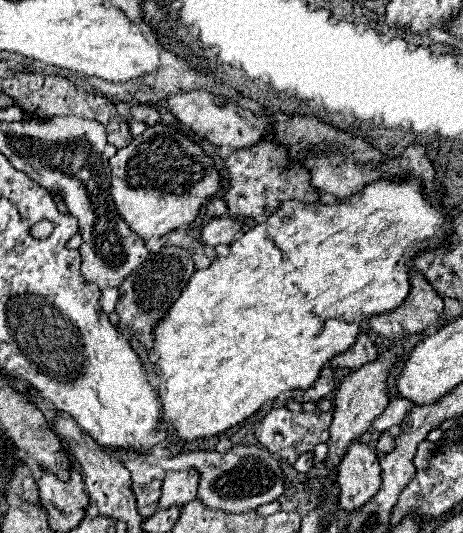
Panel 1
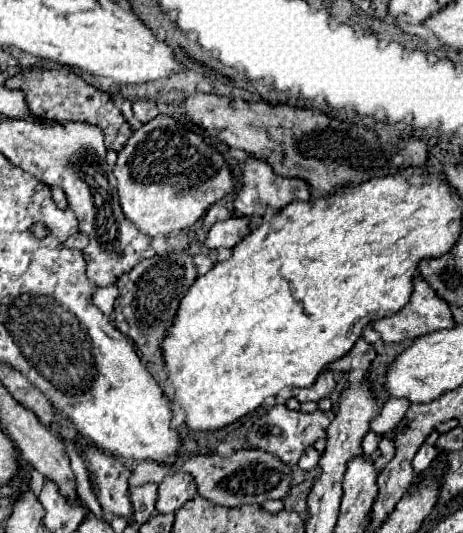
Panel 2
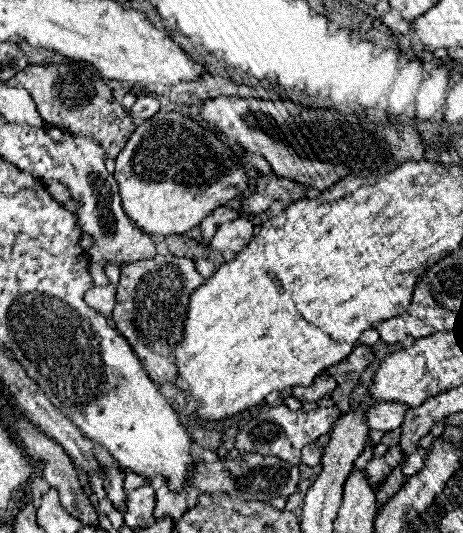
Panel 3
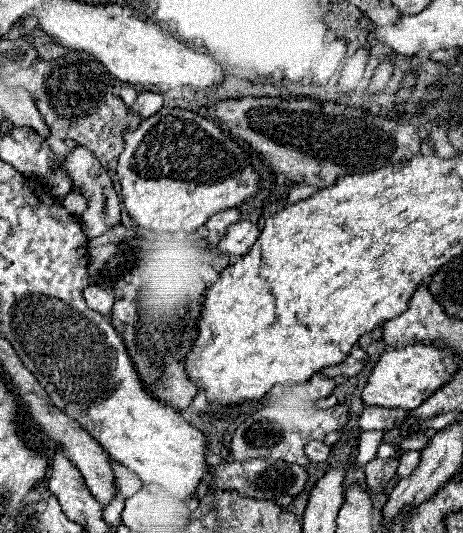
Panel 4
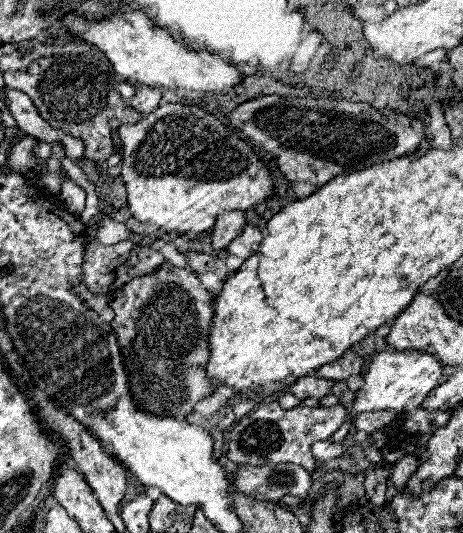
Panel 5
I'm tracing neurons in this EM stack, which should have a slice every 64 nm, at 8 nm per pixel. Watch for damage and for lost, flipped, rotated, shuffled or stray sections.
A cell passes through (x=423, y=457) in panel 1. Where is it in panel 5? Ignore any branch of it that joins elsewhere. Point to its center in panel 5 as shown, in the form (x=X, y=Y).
(x=429, y=525)

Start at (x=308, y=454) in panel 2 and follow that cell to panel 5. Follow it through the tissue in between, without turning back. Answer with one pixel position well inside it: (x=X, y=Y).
(x=324, y=451)

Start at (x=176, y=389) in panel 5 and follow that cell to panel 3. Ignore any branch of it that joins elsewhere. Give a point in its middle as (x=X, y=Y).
(x=152, y=298)

